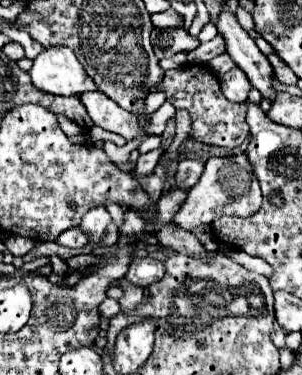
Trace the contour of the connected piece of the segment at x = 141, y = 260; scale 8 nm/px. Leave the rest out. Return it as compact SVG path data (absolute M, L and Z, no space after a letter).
M135 255L125 277L129 281L133 281L135 285L149 287L149 285L161 281L163 275L165 275L165 267L159 259L153 259L149 255Z

